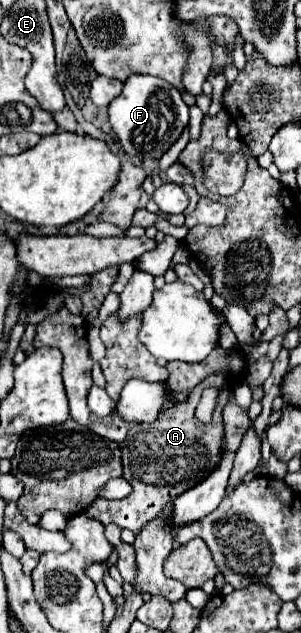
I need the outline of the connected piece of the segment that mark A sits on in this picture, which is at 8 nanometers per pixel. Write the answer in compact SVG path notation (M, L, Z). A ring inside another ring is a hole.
M217 371L209 377L205 377L189 395L187 401L177 403L175 407L169 407L167 411L161 411L159 417L153 423L139 423L133 425L131 431L127 433L127 439L121 445L121 459L123 459L123 477L133 485L133 491L119 501L109 501L97 497L89 509L87 515L101 521L103 525L115 523L119 529L129 529L133 535L139 535L141 529L157 519L163 509L173 501L173 497L181 495L183 491L195 487L217 463L221 461L221 453L225 451L223 439L223 409L225 403L231 399L231 391L223 389L219 395L219 403L213 413L211 425L203 425L195 417L195 407L201 399L201 393L205 387L215 385L215 387L225 387L229 381L229 371ZM149 457L149 459L147 459Z

